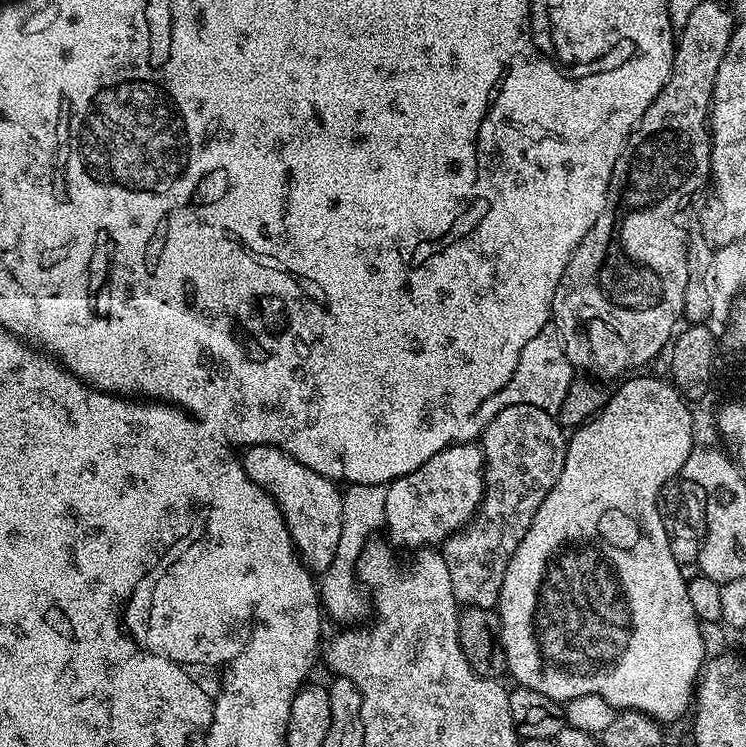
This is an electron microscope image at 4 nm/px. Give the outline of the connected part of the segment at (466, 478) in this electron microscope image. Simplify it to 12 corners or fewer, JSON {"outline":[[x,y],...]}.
{"outline":[[479,443],[387,485],[393,545],[440,546],[484,497]]}

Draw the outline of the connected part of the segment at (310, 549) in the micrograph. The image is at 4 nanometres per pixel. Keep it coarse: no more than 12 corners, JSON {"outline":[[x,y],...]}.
{"outline":[[274,446],[244,448],[302,563],[325,573],[342,535],[337,481]]}

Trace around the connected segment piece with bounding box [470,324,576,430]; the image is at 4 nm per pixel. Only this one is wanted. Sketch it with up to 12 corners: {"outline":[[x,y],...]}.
{"outline":[[549,324],[526,344],[510,382],[470,421],[482,430],[509,406],[556,414],[575,376]]}

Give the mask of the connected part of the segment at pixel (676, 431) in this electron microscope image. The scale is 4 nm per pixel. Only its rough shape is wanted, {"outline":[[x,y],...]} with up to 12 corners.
{"outline":[[636,374],[502,578],[511,679],[661,725],[706,663],[658,514],[692,453]]}

